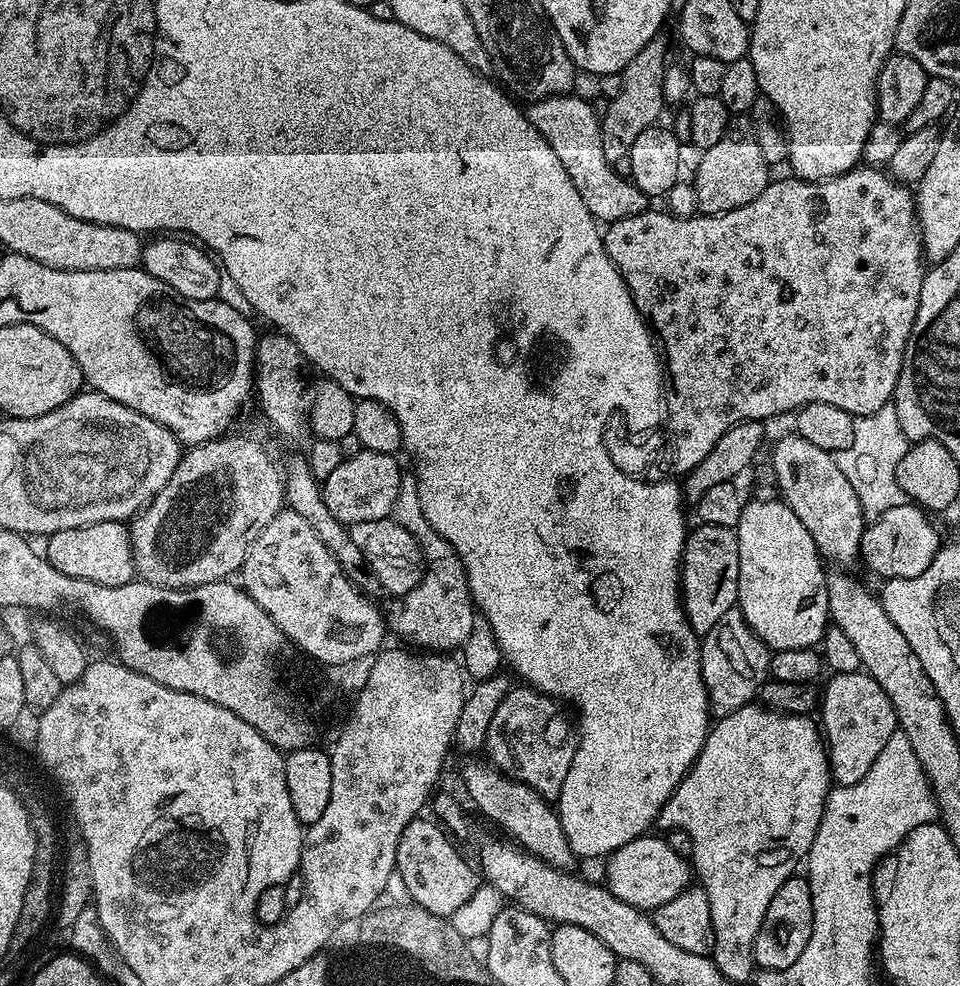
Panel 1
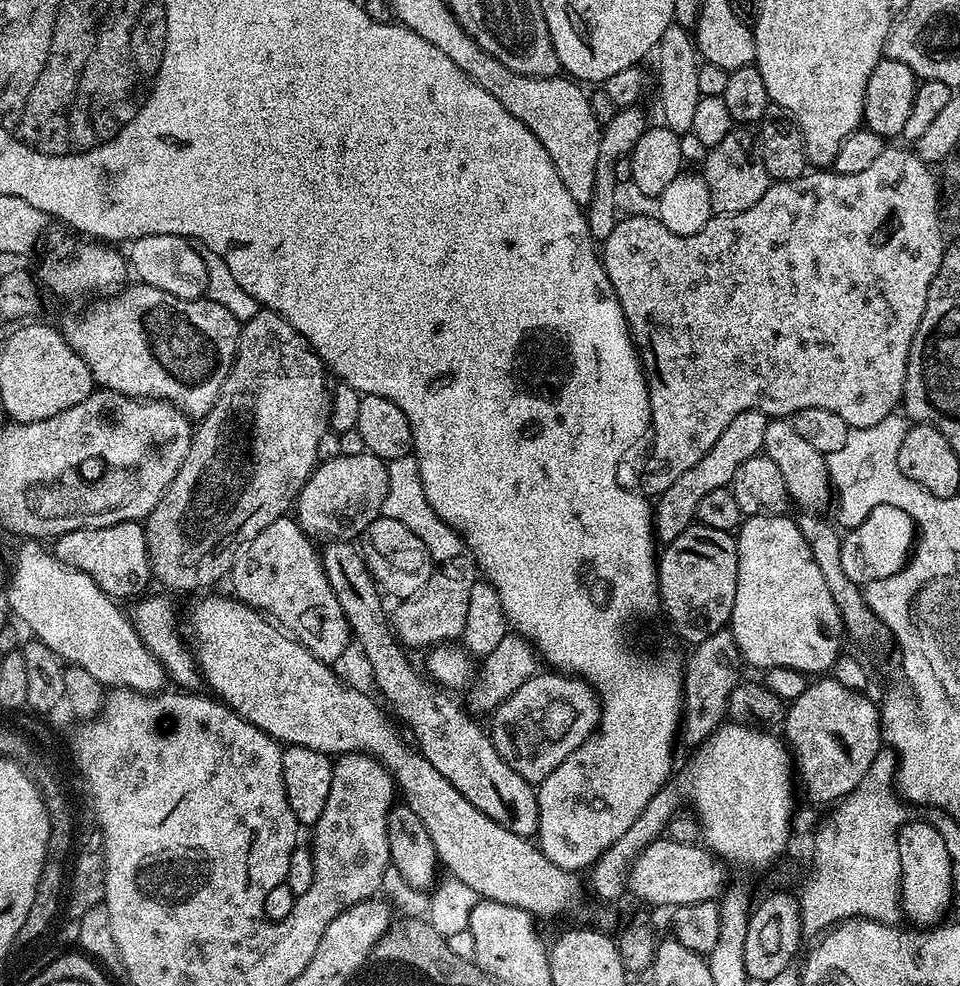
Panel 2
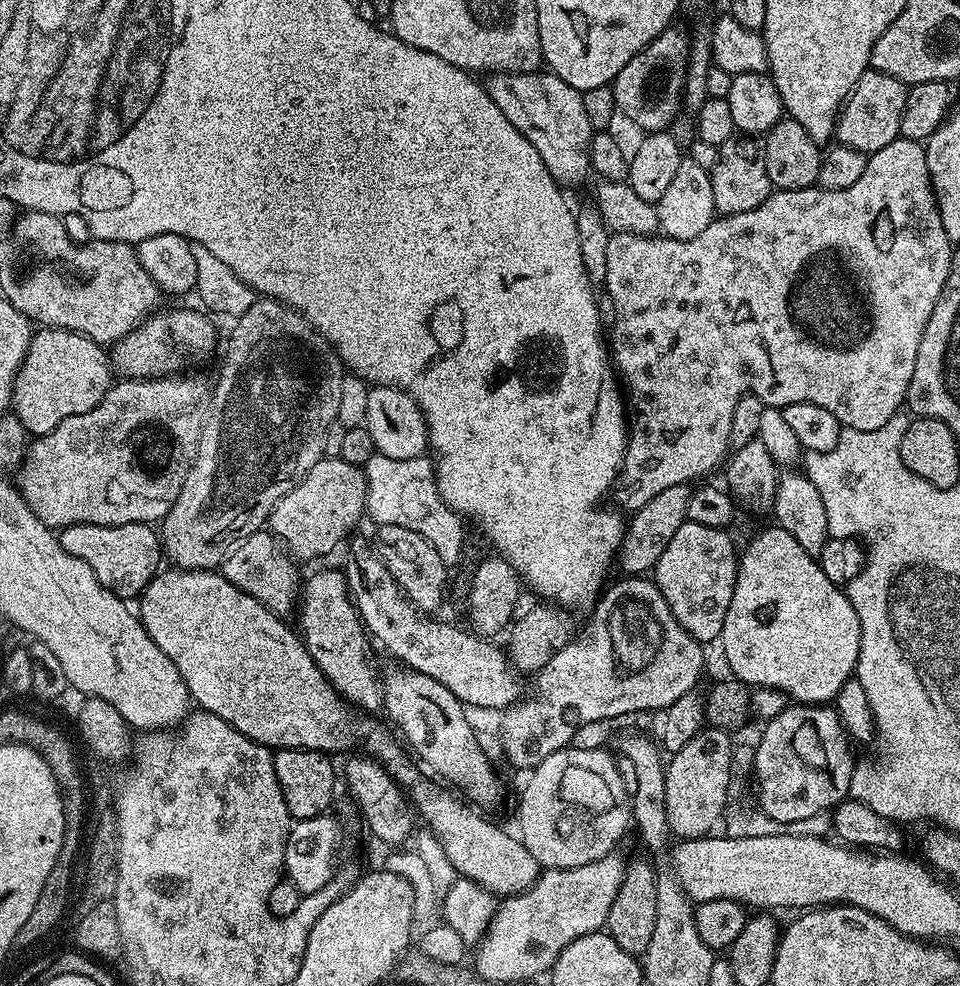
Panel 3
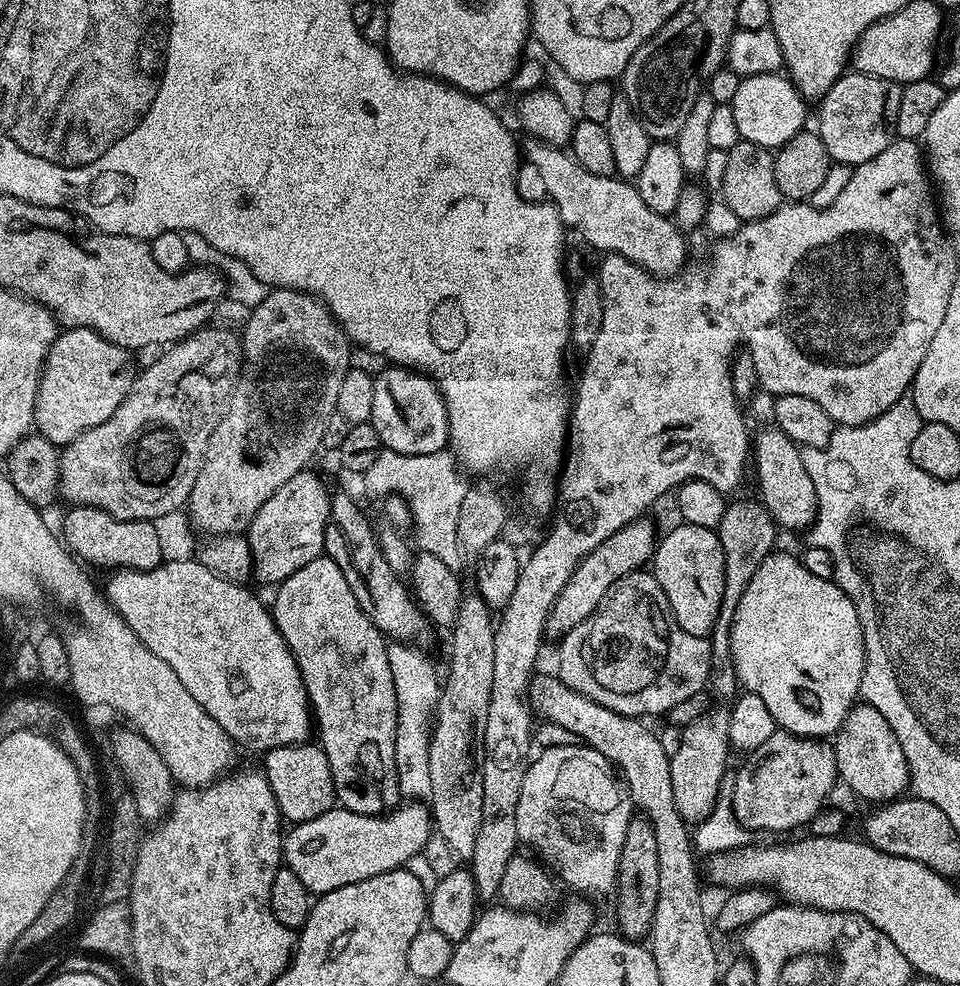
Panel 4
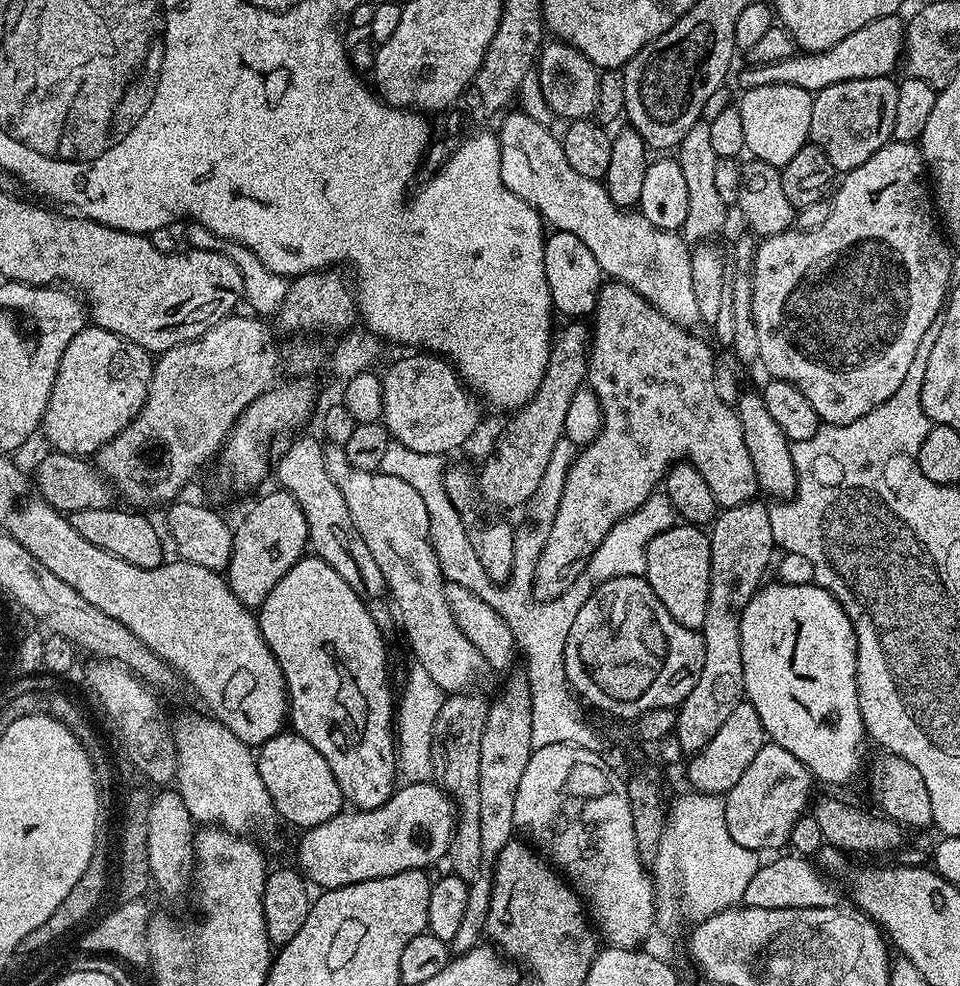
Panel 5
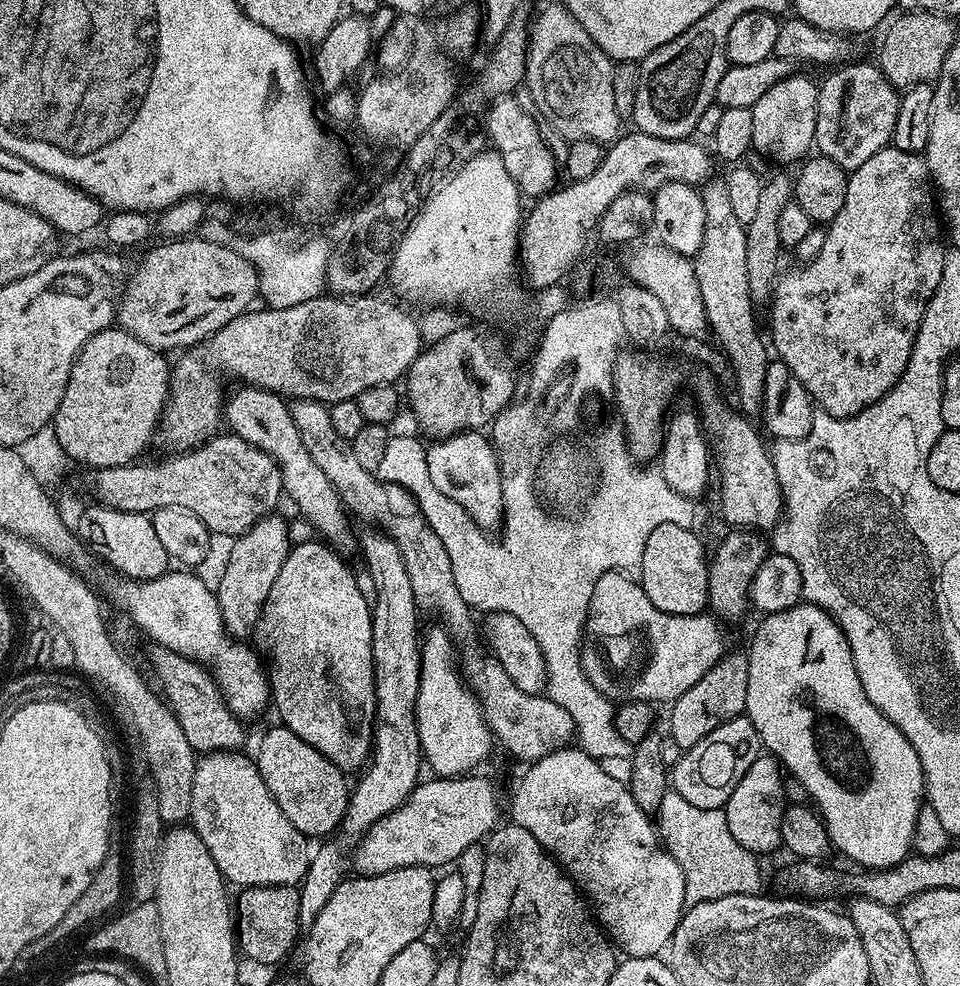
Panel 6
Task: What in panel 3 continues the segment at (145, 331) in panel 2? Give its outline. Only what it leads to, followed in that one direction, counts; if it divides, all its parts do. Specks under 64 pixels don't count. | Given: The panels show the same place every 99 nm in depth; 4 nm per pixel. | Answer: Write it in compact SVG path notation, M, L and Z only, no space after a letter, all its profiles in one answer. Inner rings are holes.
M166 308L147 316L134 331L111 345L110 363L121 377L151 380L153 376L180 374L191 369L191 364L211 358L216 348L213 317L192 308Z

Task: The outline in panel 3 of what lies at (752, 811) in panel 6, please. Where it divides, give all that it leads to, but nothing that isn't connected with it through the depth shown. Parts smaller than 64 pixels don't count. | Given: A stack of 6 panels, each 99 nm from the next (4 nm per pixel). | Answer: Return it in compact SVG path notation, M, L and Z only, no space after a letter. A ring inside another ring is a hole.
M786 706L782 710L782 714L778 714L770 721L763 725L764 733L760 736L760 741L756 744L756 757L752 760L752 768L756 771L756 796L760 799L758 804L759 811L766 813L770 818L774 818L778 822L782 822L785 826L792 824L800 824L803 820L808 820L811 816L816 816L819 812L827 813L836 807L841 800L848 796L850 786L854 783L852 776L852 752L848 749L850 745L850 737L844 731L840 716L836 713L835 707L832 706Z

